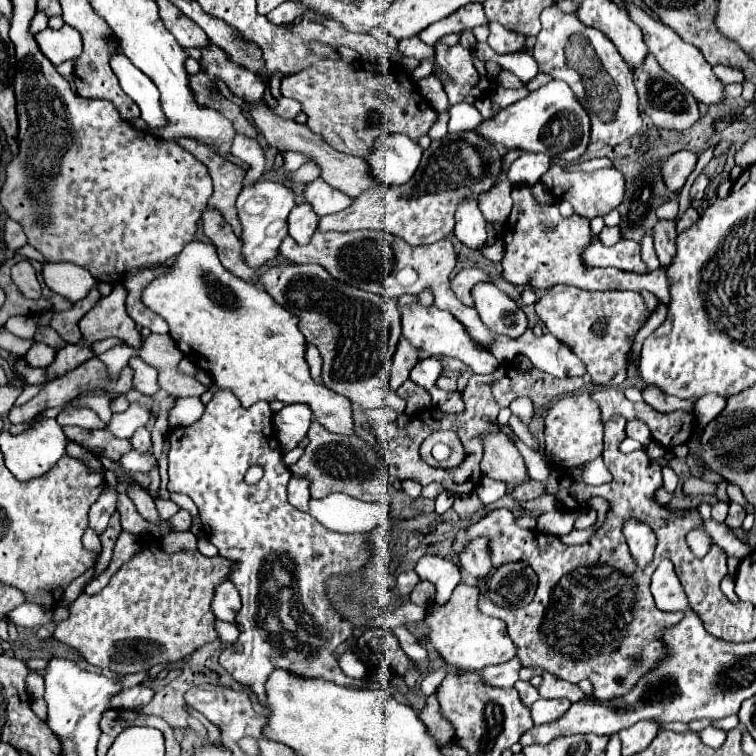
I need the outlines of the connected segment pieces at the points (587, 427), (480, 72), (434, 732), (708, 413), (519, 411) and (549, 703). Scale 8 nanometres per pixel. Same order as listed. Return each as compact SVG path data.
M589 391L557 399L545 415L545 454L558 466L577 467L597 459L603 452L603 436L601 409Z
M437 43L435 65L435 75L443 79L449 105L461 103L469 95L469 89L473 89L487 73L485 63L479 61L471 49L463 49L463 45Z
M431 695L427 697L425 707L421 709L419 717L425 723L429 735L435 739L435 742L441 747L454 739L455 730L451 723L442 715L439 715L439 703L437 697Z
M703 395L693 411L695 411L695 419L701 427L705 427L705 423L711 423L727 405L727 397L721 397L721 395Z
M517 397L509 407L515 415L519 415L523 419L525 425L531 423L531 419L533 419L533 401L529 397Z
M539 699L531 705L533 723L535 725L551 723L551 721L559 719L569 707L571 707L571 703L567 699Z

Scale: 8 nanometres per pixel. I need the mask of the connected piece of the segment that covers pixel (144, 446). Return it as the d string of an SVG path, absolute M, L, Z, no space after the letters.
M139 427L135 435L131 437L131 445L139 453L149 453L151 451L151 433L145 427Z

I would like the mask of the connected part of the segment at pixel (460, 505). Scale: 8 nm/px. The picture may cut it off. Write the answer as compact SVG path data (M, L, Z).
M475 493L471 495L461 495L461 497L455 497L455 503L453 503L453 509L457 511L457 515L461 519L469 519L473 513L481 511L485 505L479 501L479 497Z

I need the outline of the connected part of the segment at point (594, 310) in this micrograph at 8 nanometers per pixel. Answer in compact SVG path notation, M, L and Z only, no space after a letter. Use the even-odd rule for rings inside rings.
M557 285L547 289L535 303L535 311L545 327L587 365L593 381L603 387L615 387L625 381L631 345L637 331L651 315L641 293L585 291L575 285Z

